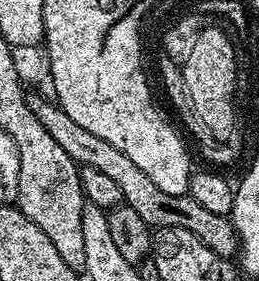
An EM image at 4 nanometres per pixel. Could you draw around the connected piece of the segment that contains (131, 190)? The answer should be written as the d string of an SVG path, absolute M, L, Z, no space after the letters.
M34 93L28 95L30 109L34 109L34 117L42 121L46 133L50 133L55 143L81 168L89 167L106 173L118 185L126 206L134 209L134 213L138 213L138 217L142 217L142 221L146 221L148 227L190 229L190 233L194 233L194 237L198 237L202 245L209 247L220 261L230 258L231 255L233 258L239 252L240 238L236 236L236 230L229 216L219 215L211 209L205 209L202 205L198 205L198 201L194 201L192 195L175 195L158 189L158 185L154 185L154 181L150 181L150 177L146 177L146 173L142 173L142 169L138 169L138 165L134 165L134 161L130 161L126 153L114 149L114 145L110 145L110 141L106 141L103 137L97 137L96 134L82 129L82 125L72 120L70 113L63 111L59 103L51 98L48 99L43 99L42 96L34 95Z

